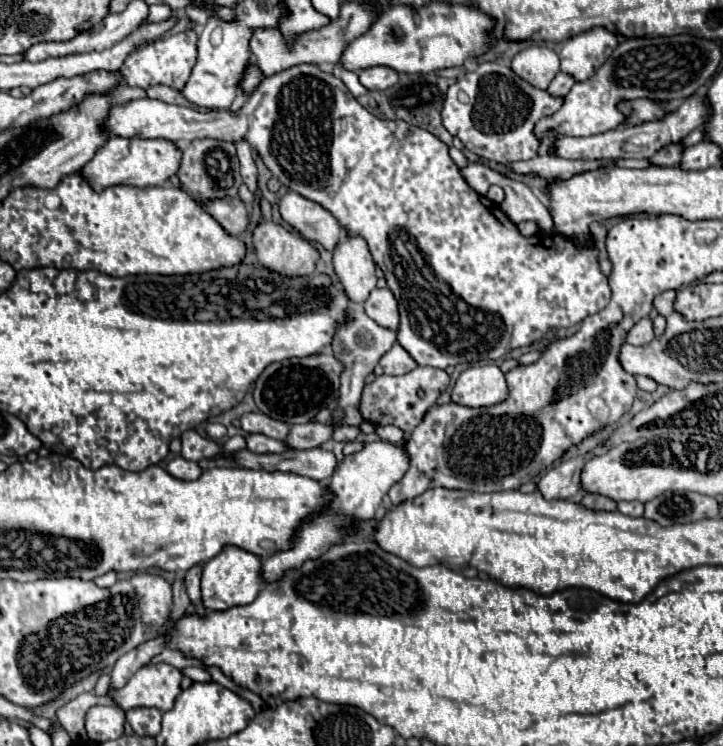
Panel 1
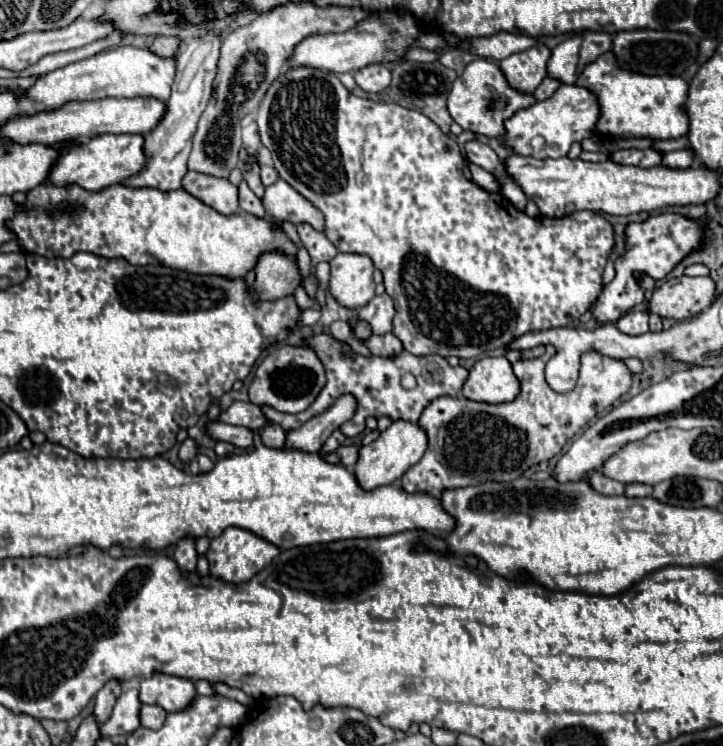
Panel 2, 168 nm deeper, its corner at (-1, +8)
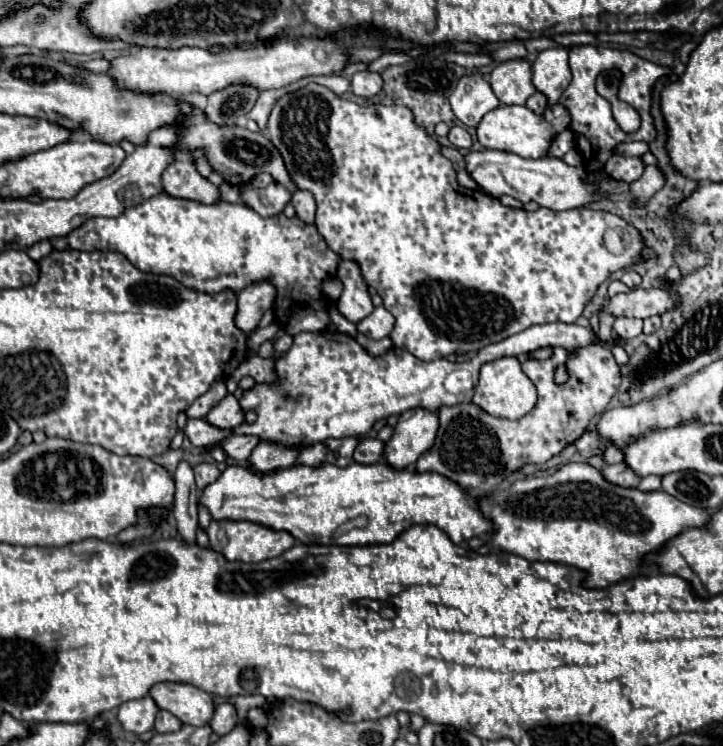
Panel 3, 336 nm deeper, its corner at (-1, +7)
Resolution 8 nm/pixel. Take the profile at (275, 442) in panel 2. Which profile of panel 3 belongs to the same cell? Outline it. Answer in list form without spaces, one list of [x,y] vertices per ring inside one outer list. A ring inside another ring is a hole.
[[[229,435],[227,439],[223,439],[223,441],[219,443],[219,447],[227,453],[227,457],[231,457],[231,459],[243,463],[243,461],[247,461],[251,449],[253,449],[255,445],[259,445],[259,443],[261,443],[259,439],[249,437],[249,435]]]

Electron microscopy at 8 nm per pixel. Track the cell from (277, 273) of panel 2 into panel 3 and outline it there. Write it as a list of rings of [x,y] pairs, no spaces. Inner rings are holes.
[[[269,281],[253,283],[237,293],[237,313],[235,313],[235,327],[241,331],[251,333],[263,313],[271,309],[275,301],[275,287]]]

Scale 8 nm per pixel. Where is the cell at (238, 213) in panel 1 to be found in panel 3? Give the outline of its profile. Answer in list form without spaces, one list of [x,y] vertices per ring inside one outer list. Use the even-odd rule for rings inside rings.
[[[177,155],[163,171],[163,191],[171,197],[191,199],[207,205],[219,201],[219,189],[197,173],[187,155]]]

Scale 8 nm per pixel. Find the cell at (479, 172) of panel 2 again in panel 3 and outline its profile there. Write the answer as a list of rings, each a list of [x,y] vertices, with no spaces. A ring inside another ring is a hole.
[[[441,145],[441,155],[443,155],[443,157],[447,157],[449,161],[457,163],[459,167],[465,167],[465,165],[463,165],[463,153],[461,153],[459,149],[455,149],[455,147],[445,147],[445,145]]]

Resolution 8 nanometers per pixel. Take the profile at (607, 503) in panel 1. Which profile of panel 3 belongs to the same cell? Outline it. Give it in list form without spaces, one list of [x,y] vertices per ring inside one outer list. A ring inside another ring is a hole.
[[[617,463],[617,465],[607,465],[603,469],[603,475],[607,481],[621,485],[621,487],[637,487],[639,485],[639,475],[635,475],[635,471],[631,471],[631,467],[627,467],[627,463]]]

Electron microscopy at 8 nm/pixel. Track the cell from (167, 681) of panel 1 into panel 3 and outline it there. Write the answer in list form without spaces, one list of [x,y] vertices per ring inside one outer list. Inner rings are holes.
[[[159,683],[149,695],[155,699],[159,709],[167,709],[185,725],[203,727],[203,723],[209,723],[215,713],[213,695],[195,685]]]

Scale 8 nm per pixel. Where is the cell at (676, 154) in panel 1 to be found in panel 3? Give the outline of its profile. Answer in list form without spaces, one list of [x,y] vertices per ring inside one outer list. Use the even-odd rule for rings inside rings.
[[[613,155],[607,165],[605,165],[605,173],[609,173],[613,179],[617,181],[625,181],[625,183],[633,183],[641,177],[645,165],[641,163],[639,157],[623,157],[623,155]]]

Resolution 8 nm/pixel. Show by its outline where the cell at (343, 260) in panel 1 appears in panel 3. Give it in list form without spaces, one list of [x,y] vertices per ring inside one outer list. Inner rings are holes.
[[[341,261],[337,277],[343,281],[343,293],[337,301],[337,309],[347,321],[359,323],[373,311],[373,303],[367,293],[367,283],[361,275],[361,269],[353,261]]]

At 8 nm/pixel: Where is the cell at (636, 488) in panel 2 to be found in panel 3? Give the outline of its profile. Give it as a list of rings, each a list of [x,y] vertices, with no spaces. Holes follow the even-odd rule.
[[[647,475],[639,483],[641,491],[657,491],[659,487],[661,487],[661,477],[659,475]]]

